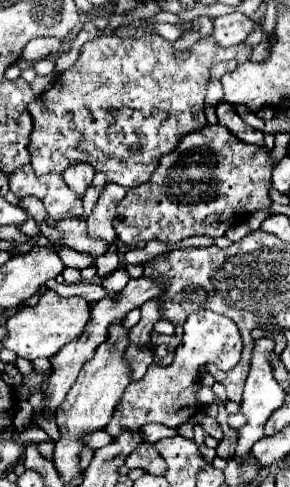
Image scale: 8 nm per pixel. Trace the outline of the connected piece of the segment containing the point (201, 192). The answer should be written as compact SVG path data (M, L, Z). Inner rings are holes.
M206 125L200 131L186 135L180 147L160 161L160 167L154 171L148 183L128 189L126 197L116 207L114 229L118 233L118 239L130 247L136 247L140 241L152 239L176 243L192 235L220 237L228 227L240 223L240 219L252 215L256 209L270 207L272 169L274 163L270 161L268 149L258 149L236 141L234 135L222 125Z

